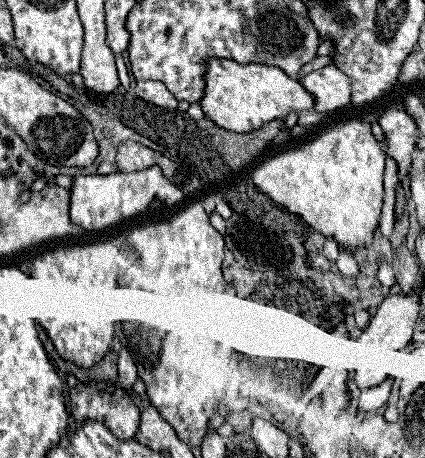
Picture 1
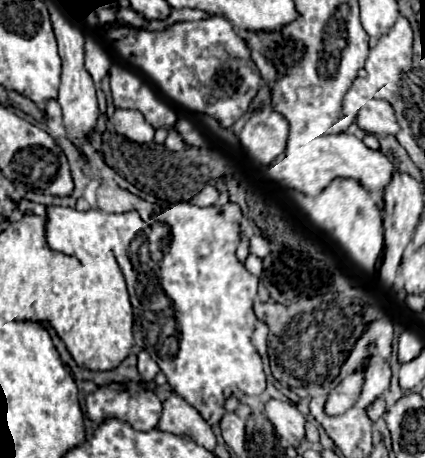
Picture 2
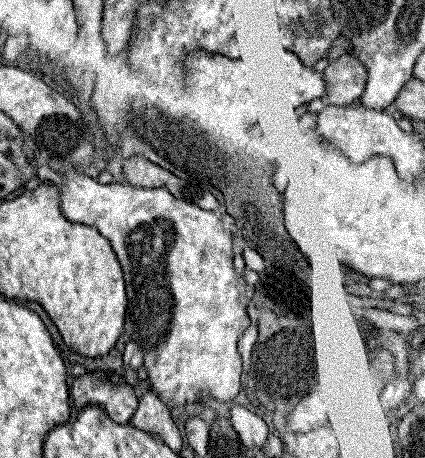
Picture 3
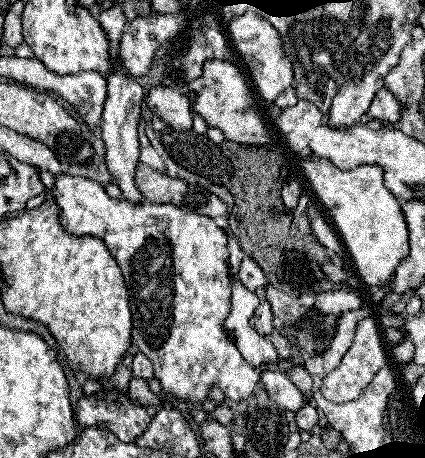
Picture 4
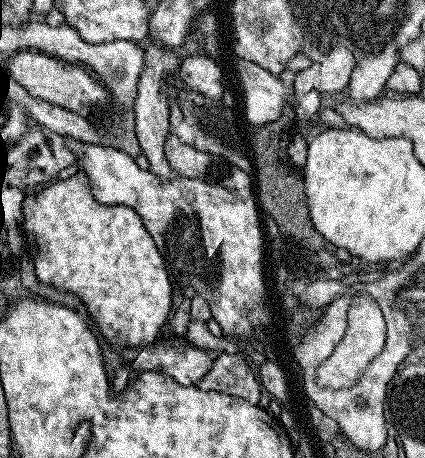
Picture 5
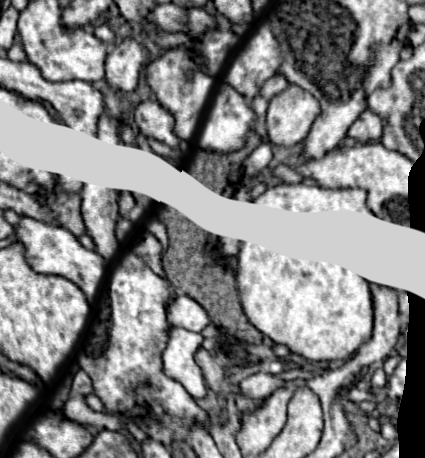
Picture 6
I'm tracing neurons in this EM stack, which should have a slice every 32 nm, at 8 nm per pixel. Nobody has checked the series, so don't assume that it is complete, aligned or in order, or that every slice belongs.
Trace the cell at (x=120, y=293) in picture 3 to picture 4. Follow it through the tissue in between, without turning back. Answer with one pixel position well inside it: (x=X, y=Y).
(x=68, y=282)

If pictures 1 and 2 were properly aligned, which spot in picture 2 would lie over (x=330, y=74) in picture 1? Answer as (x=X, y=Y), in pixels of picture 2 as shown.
(x=269, y=120)

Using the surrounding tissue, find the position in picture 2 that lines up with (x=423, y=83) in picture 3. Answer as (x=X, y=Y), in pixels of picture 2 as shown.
(x=378, y=101)

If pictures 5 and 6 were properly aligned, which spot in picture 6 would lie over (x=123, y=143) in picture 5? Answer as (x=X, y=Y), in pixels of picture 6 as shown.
(x=66, y=221)

